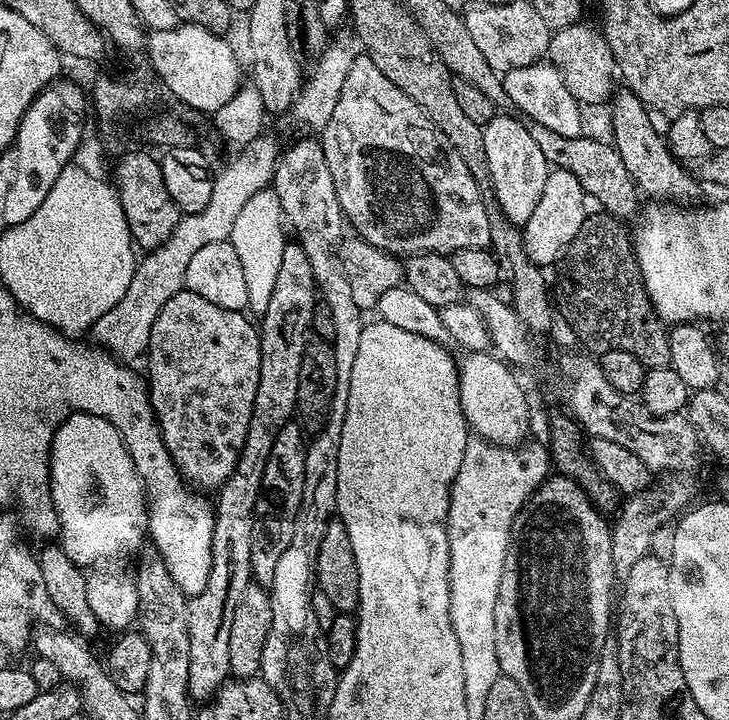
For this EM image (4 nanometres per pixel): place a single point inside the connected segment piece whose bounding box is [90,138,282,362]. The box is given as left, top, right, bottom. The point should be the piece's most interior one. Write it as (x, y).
(127, 330)

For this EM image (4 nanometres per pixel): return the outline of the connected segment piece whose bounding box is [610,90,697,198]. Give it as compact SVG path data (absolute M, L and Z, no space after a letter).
M624 90L624 93L622 92L623 91L619 93L619 96L621 95L620 100L618 96L618 98L613 99L610 104L610 107L612 110L612 140L614 141L614 147L621 154L622 162L625 163L626 170L628 170L629 174L632 175L633 182L636 184L636 187L639 189L641 193L643 193L645 197L646 195L652 196L648 198L668 198L664 196L688 196L690 195L691 192L695 190L697 181L694 179L694 176L693 176L694 181L692 181L691 174L688 173L686 169L684 169L687 167L685 167L685 165L681 163L681 161L677 160L676 157L673 156L672 149L668 147L665 137L661 135L661 133L660 133L660 136L658 133L656 133L656 128L654 125L652 125L652 119L654 119L653 113L650 111L649 108L647 108L647 106L645 106L645 104L642 101L640 101L639 97L637 97L633 91Z

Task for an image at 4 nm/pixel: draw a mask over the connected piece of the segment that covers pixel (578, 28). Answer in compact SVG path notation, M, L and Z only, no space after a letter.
M577 22L565 28L553 31L547 59L562 74L566 88L581 105L608 104L617 91L618 69L616 60L603 31L599 27L591 28L585 22Z

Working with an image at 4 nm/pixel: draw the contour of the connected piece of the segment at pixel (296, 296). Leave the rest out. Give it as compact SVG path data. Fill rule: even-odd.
M285 243L278 282L270 306L262 318L262 366L250 430L236 472L219 489L220 498L214 502L216 533L212 535L210 578L206 582L206 590L188 601L188 694L193 701L207 702L213 699L230 676L230 626L233 625L235 607L253 583L252 544L256 541L258 531L258 505L266 462L272 453L277 429L289 424L298 412L296 403L302 378L302 358L310 339L308 327L312 328L314 324L316 300L318 304L318 272L315 267L312 269L312 264L313 257L305 252L303 244Z

